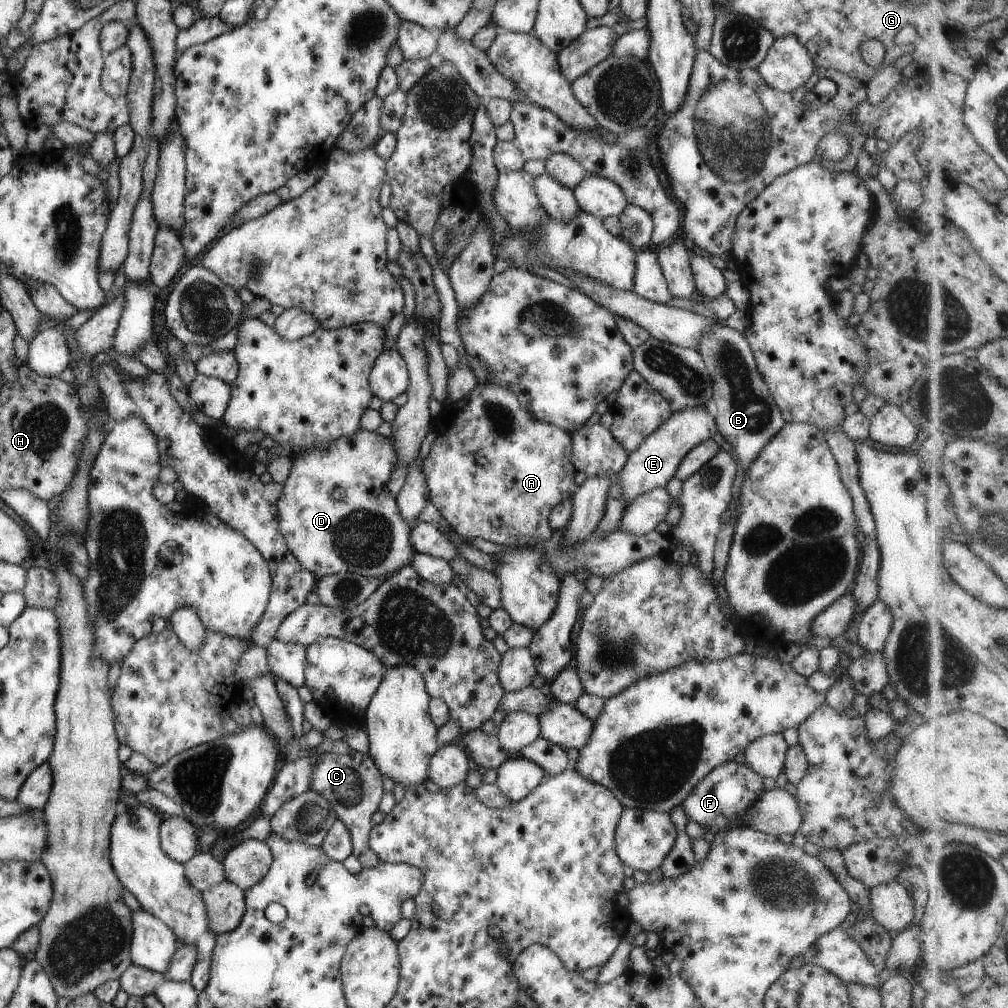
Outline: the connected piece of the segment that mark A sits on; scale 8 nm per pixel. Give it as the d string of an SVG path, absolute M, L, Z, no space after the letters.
M477 383L475 388L470 390L469 394L463 399L457 403L453 403L446 409L442 408L433 418L432 424L435 439L427 457L421 465L425 482L427 482L428 499L437 509L437 512L445 518L445 522L447 522L452 531L458 534L461 540L480 538L484 541L498 544L499 546L517 547L525 545L527 547L534 547L536 544L547 542L547 538L551 538L553 531L548 525L549 513L559 502L569 499L576 486L573 481L575 470L573 466L571 466L571 440L566 431L557 428L557 426L553 426L553 424L539 422L539 420L533 418L529 412L526 413L525 410L519 406L519 402L517 402L517 398L515 398L515 394L513 394L511 390L501 388L501 386L495 386L495 384L484 383Z

